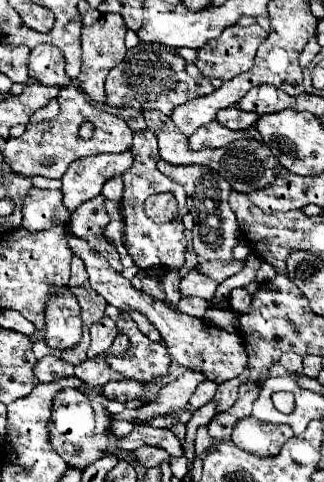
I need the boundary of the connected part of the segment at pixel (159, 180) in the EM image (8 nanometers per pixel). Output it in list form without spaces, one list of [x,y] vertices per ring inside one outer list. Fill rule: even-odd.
[[[142,131],[142,133],[134,133],[134,143],[132,149],[134,153],[134,163],[130,165],[130,169],[126,173],[122,173],[124,179],[124,197],[122,197],[122,215],[124,215],[124,223],[126,223],[126,237],[128,237],[128,253],[134,259],[136,267],[140,267],[142,271],[150,271],[150,269],[170,269],[170,267],[182,267],[184,265],[184,251],[186,251],[186,239],[184,239],[184,225],[182,225],[182,217],[188,213],[186,207],[186,193],[184,189],[176,183],[170,181],[168,177],[164,177],[158,167],[156,161],[160,159],[158,155],[158,143],[154,133],[150,131]],[[168,191],[176,197],[178,201],[178,217],[170,223],[154,223],[152,219],[148,219],[144,215],[144,201],[148,199],[148,195],[156,195]]]

